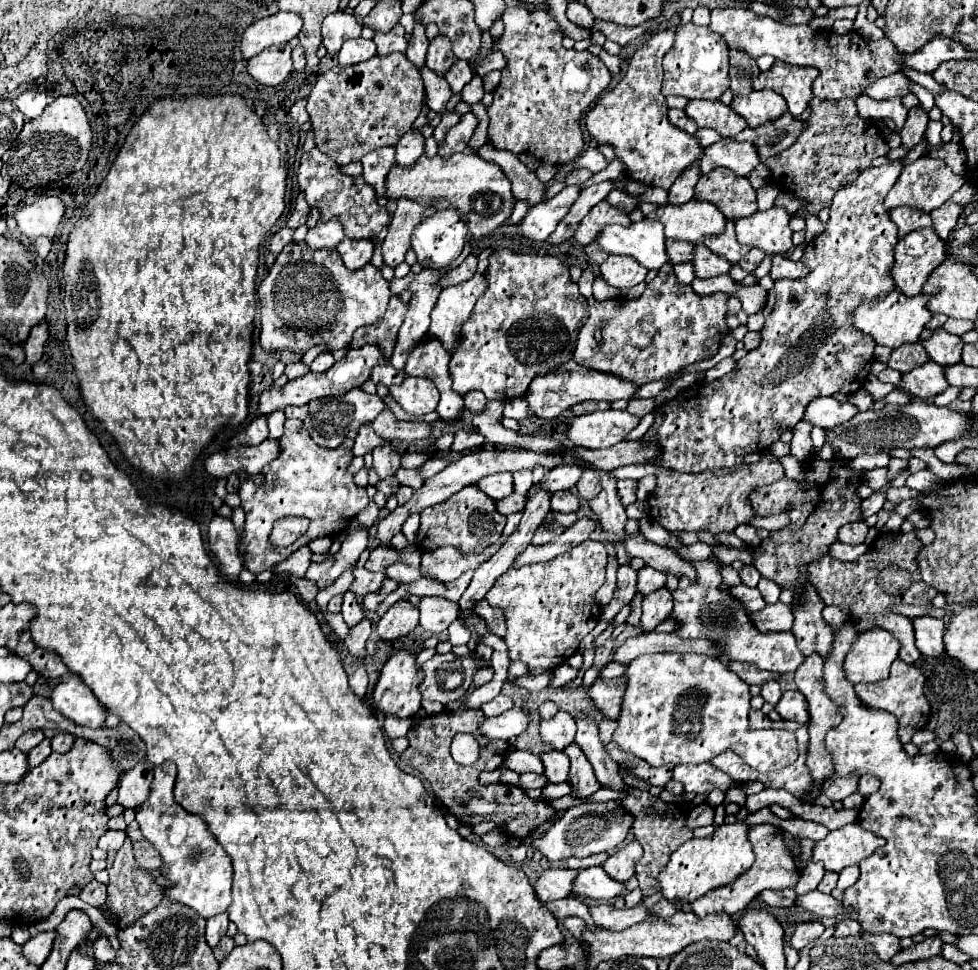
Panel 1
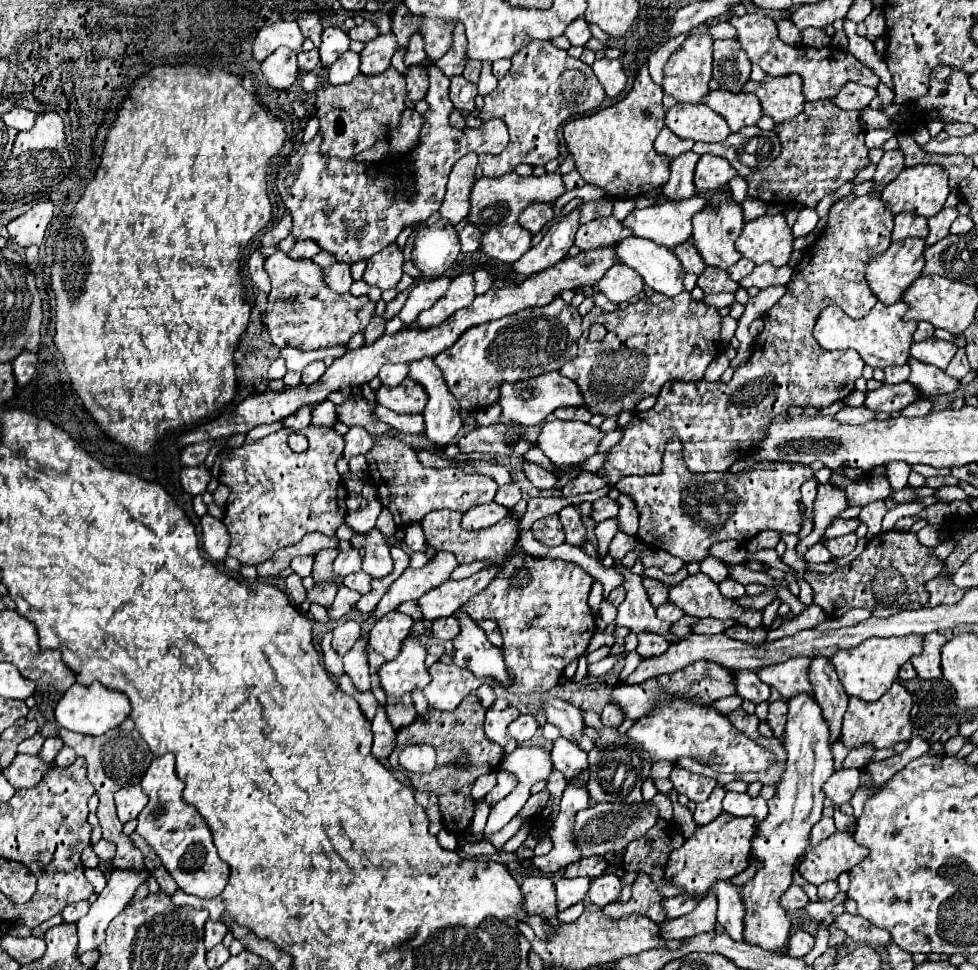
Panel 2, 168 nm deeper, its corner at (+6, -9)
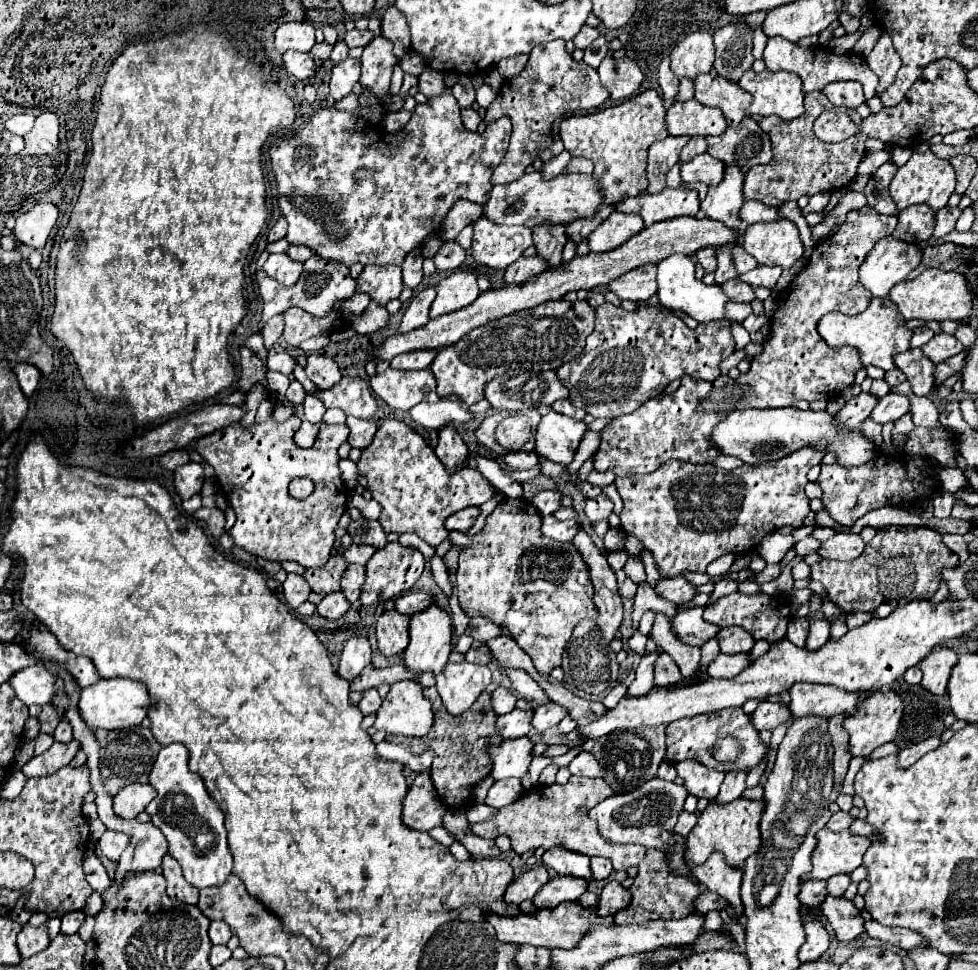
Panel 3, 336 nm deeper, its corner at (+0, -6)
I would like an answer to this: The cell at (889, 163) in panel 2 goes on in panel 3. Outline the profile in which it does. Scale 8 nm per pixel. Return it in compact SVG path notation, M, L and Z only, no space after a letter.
M885 163L877 169L877 173L869 179L867 187L865 187L865 197L867 197L867 205L871 205L875 211L883 213L883 215L897 215L897 205L889 195L889 183L895 175L897 167L893 163Z

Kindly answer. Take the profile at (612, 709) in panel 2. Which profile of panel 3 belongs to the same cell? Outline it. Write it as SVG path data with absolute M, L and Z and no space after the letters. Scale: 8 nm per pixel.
M645 655L637 667L637 677L631 683L631 687L627 689L627 695L643 695L647 691L653 689L653 663L655 659L651 659L651 655Z

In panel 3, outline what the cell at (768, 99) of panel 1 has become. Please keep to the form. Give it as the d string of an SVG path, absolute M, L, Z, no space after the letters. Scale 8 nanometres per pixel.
M697 75L693 79L693 97L707 107L717 107L725 115L727 123L739 123L745 117L745 107L751 103L751 95L743 91L737 83L729 83L721 75Z

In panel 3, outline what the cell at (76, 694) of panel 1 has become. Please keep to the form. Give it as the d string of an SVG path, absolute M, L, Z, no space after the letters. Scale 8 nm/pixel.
M121 677L101 679L99 683L83 689L79 699L81 717L93 729L127 729L127 727L141 725L141 721L147 717L149 707L151 707L151 699L147 687L139 681L121 679Z

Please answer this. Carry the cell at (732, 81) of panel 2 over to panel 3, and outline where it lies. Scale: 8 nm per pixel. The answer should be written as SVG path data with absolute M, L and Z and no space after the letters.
M745 21L729 23L713 33L715 39L715 69L721 77L731 81L739 81L739 77L751 69L753 65L753 27Z

